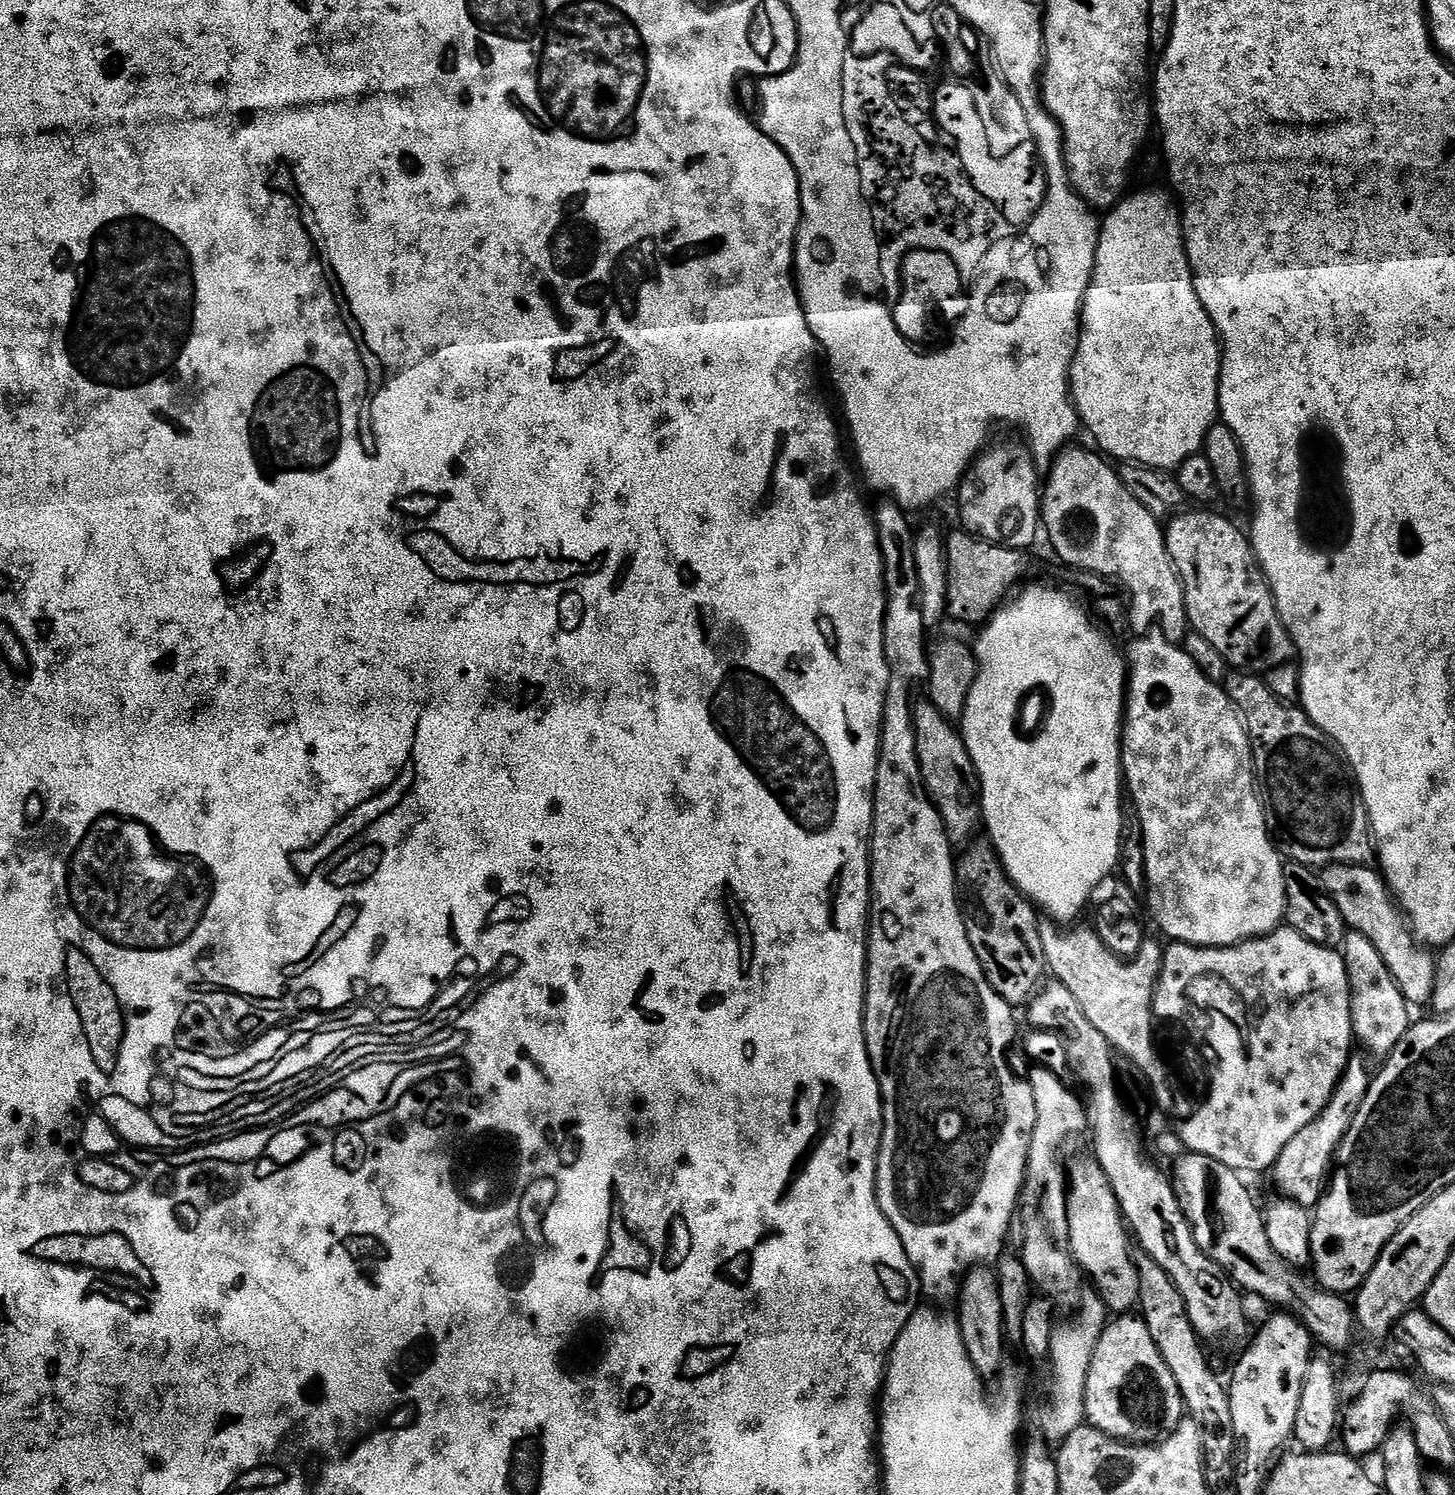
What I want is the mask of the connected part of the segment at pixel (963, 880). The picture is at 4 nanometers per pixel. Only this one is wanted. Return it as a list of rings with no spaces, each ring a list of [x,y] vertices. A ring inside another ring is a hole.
[[[973,843],[963,849],[964,857],[956,860],[956,891],[960,898],[960,913],[964,916],[964,925],[974,946],[974,954],[986,974],[986,982],[1004,1001],[1013,1006],[1027,1006],[1040,995],[1045,987],[1046,965],[1044,947],[1040,933],[1041,917],[1027,896],[1020,893],[1014,882],[1006,874],[1004,863],[996,854],[991,843]]]

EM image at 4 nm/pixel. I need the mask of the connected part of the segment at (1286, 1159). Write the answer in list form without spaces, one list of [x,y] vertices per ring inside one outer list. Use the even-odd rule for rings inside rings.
[[[1356,1054],[1349,1059],[1346,1070],[1330,1098],[1330,1102],[1322,1110],[1322,1114],[1306,1130],[1298,1130],[1277,1158],[1270,1176],[1276,1179],[1276,1188],[1281,1197],[1301,1204],[1303,1208],[1315,1209],[1316,1203],[1324,1195],[1325,1187],[1330,1179],[1330,1169],[1334,1164],[1336,1151],[1350,1130],[1350,1122],[1354,1114],[1358,1114],[1358,1106],[1362,1106],[1362,1098],[1366,1098],[1366,1090],[1372,1084],[1373,1073],[1364,1065],[1365,1057]]]

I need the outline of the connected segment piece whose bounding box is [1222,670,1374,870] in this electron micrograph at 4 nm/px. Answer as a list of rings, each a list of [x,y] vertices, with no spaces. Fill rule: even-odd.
[[[1236,670],[1224,680],[1222,687],[1244,719],[1244,729],[1252,741],[1254,771],[1266,793],[1262,800],[1264,817],[1277,849],[1291,863],[1306,864],[1313,870],[1323,870],[1331,864],[1371,865],[1374,860],[1372,823],[1368,820],[1368,811],[1348,759],[1337,749],[1336,743],[1304,713],[1303,708],[1289,706],[1277,698],[1268,689],[1267,679],[1259,675]]]

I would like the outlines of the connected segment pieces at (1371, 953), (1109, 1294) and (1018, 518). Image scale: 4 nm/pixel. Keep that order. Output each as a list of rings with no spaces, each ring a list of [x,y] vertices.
[[[1349,931],[1342,945],[1342,955],[1348,985],[1350,986],[1350,1014],[1352,1015],[1352,1035],[1365,1048],[1369,1057],[1386,1058],[1402,1042],[1410,1027],[1408,1011],[1410,1005],[1405,1000],[1402,990],[1398,990],[1398,982],[1386,970],[1386,962],[1382,962],[1382,954],[1370,943],[1370,938],[1354,931]]]
[[[1095,1162],[1071,1165],[1068,1189],[1068,1221],[1072,1257],[1080,1265],[1081,1273],[1092,1279],[1105,1309],[1112,1314],[1128,1314],[1140,1303],[1140,1272],[1134,1259],[1134,1240],[1120,1213],[1120,1203]]]
[[[1023,443],[995,444],[976,457],[976,463],[960,482],[960,520],[964,523],[961,525],[963,531],[978,540],[999,544],[1001,548],[1028,550],[1035,542],[1036,535],[1042,532],[1042,476],[1031,452]]]

